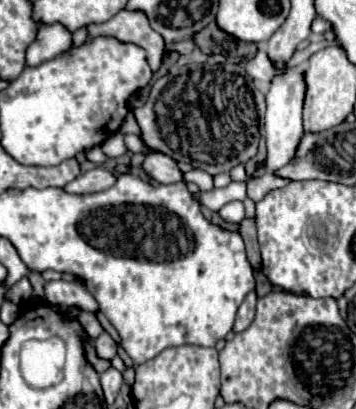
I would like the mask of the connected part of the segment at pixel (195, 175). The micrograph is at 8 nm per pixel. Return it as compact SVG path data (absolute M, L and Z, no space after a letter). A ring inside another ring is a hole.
M189 170L189 172L183 174L183 180L185 182L195 182L201 190L211 190L213 188L213 178L203 170Z

